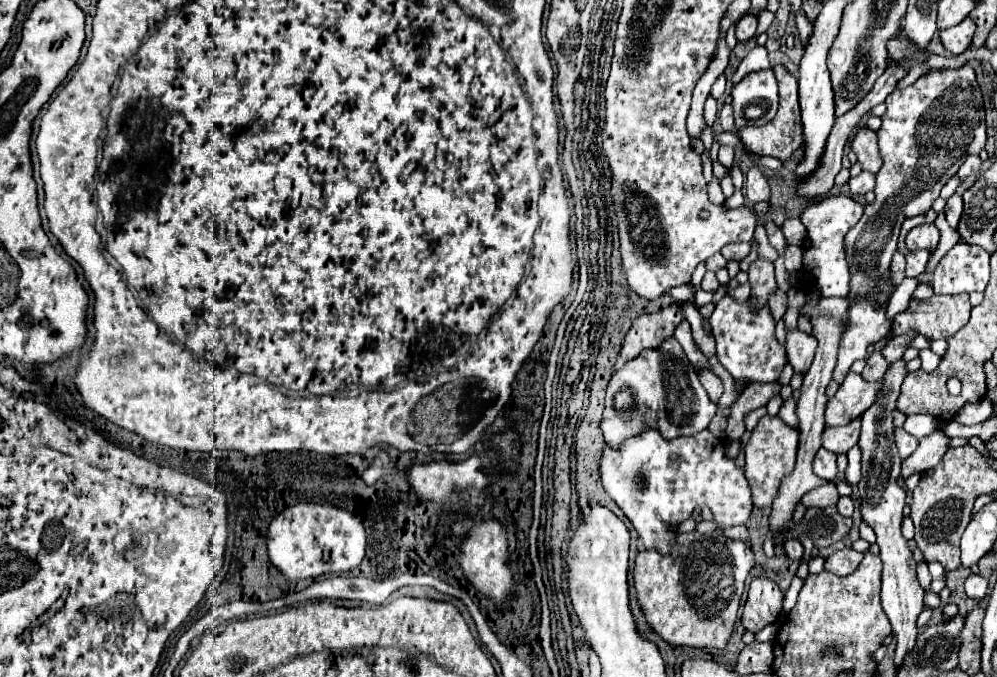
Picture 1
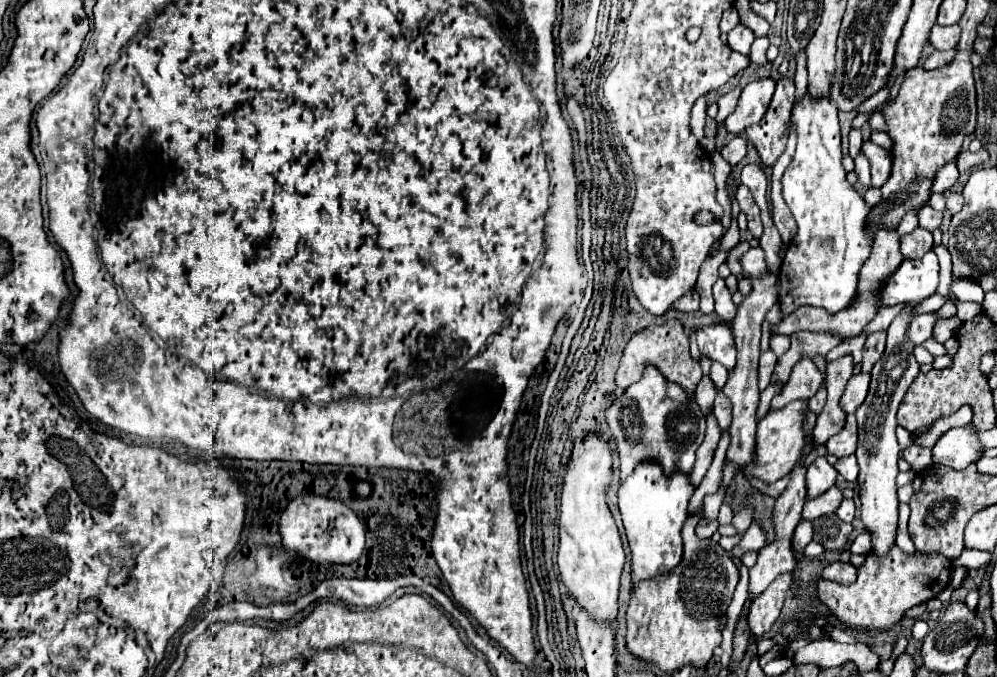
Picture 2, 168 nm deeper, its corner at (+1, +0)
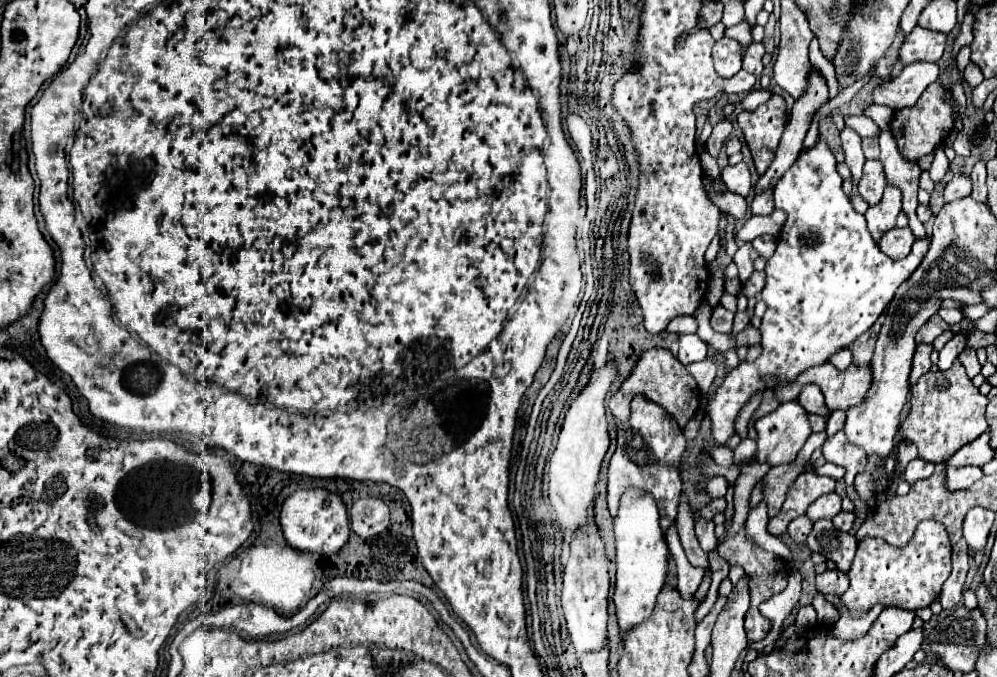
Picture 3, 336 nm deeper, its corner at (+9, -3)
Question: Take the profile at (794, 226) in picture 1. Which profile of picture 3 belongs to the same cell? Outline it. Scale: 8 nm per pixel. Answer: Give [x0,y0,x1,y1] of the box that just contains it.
[750,190,774,214]

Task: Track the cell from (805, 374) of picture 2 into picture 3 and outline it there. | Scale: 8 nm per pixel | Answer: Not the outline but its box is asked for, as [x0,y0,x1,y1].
[798,384,830,416]

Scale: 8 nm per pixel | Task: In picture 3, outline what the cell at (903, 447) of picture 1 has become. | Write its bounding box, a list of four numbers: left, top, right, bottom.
[904,458,936,484]

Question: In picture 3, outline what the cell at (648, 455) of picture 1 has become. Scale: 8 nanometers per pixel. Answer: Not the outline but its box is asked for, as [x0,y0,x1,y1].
[614,490,670,634]

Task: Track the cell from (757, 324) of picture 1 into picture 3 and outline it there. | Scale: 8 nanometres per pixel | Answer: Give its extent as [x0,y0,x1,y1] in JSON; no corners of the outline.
[678,334,708,366]

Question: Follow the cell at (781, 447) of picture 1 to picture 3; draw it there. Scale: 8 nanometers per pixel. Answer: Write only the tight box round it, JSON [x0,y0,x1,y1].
[756,400,812,466]

